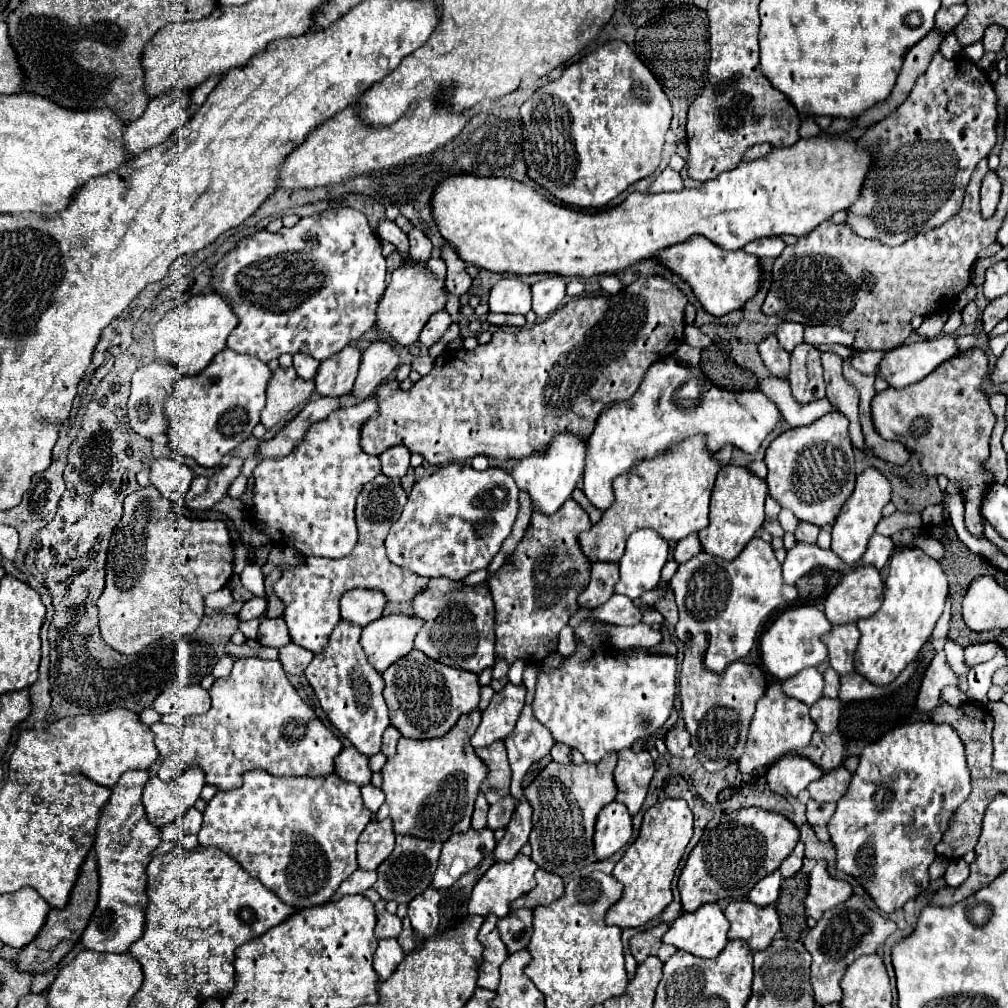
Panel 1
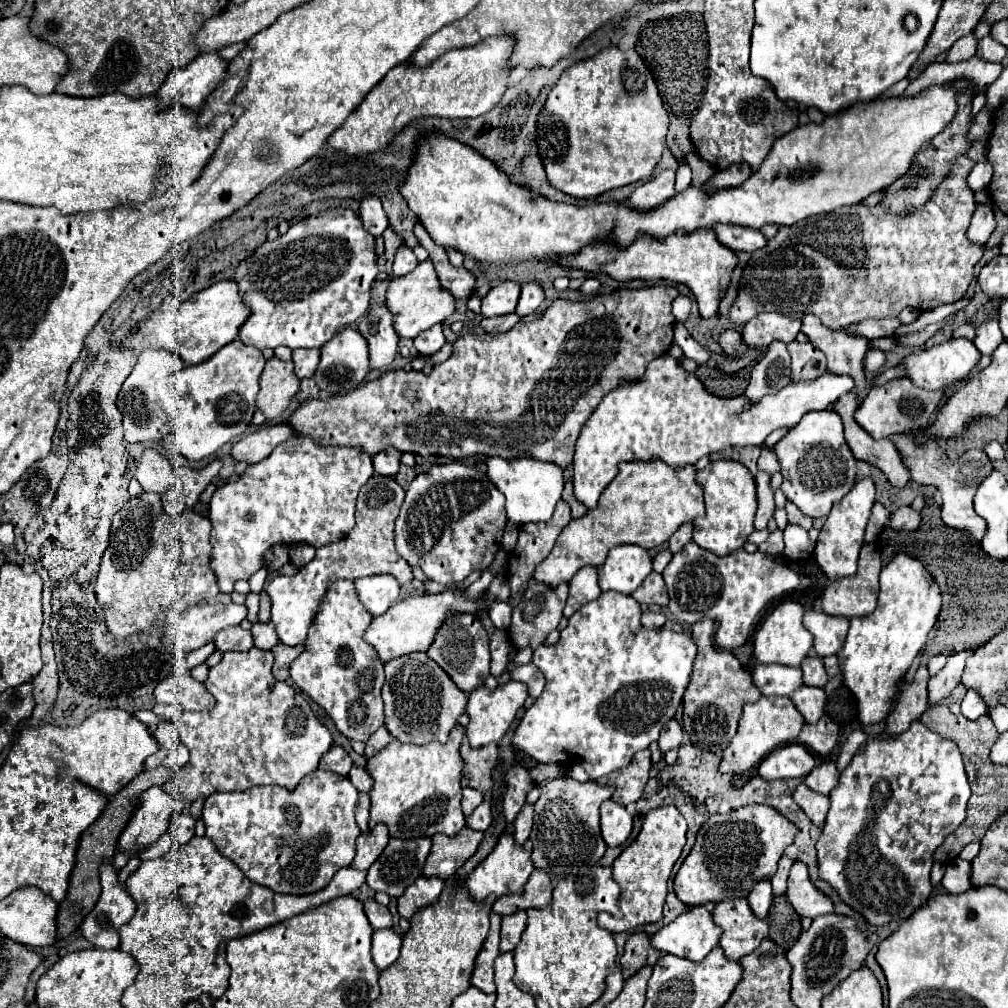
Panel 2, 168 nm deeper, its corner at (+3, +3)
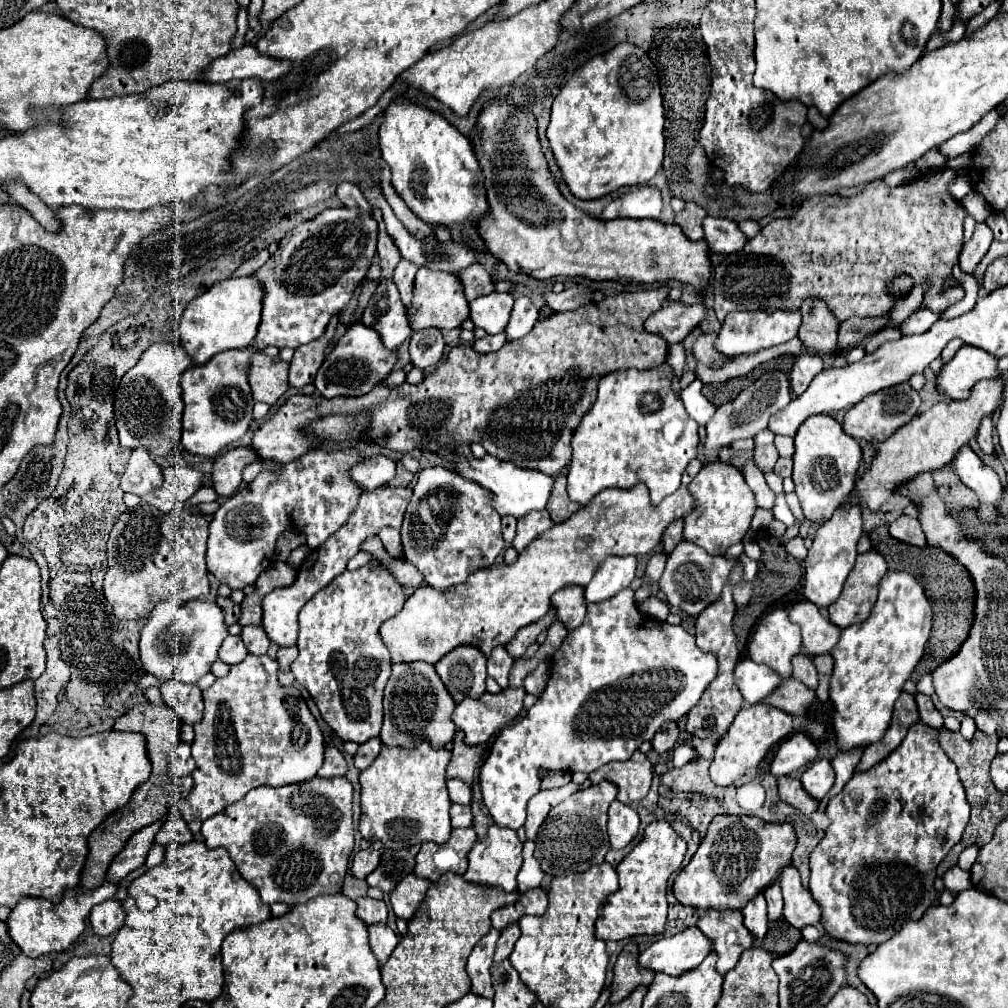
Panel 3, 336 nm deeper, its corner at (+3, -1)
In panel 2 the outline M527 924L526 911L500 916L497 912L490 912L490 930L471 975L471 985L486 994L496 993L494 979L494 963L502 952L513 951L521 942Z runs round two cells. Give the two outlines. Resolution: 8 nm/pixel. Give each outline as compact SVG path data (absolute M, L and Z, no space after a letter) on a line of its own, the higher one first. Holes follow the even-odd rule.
M495 911L490 912L490 930L479 955L477 955L475 968L471 975L471 985L486 994L496 993L494 963L500 954L501 924L502 916Z
M526 911L502 917L500 929L500 953L513 951L521 942L527 924Z

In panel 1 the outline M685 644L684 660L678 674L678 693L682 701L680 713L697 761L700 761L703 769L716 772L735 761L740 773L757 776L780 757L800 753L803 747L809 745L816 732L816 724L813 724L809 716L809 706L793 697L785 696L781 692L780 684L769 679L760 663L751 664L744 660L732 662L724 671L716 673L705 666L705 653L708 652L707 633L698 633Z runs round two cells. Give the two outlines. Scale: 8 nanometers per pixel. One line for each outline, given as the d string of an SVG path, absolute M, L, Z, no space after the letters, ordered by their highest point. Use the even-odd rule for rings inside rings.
M698 633L685 644L684 660L678 674L678 693L682 701L680 713L697 761L703 769L720 771L729 763L738 762L744 751L756 704L764 696L770 679L760 663L751 664L744 660L732 662L721 673L708 669L705 666L707 633Z
M770 680L764 696L756 704L745 749L738 758L737 764L740 773L760 775L780 757L802 752L803 747L809 745L815 732L816 724L813 724L809 716L809 706L793 697L785 696L781 692L780 684Z

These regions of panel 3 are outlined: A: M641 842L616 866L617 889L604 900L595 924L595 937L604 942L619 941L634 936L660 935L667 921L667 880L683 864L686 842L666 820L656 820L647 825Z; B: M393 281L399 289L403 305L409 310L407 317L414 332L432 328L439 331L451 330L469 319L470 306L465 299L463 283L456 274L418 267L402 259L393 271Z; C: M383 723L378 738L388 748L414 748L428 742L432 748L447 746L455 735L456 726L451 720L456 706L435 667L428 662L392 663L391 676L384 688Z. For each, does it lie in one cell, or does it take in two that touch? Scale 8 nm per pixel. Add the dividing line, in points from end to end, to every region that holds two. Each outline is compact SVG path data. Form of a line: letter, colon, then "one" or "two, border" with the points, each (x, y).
A: one
B: two, border (418, 267), (413, 280), (412, 299), (409, 309)
C: one

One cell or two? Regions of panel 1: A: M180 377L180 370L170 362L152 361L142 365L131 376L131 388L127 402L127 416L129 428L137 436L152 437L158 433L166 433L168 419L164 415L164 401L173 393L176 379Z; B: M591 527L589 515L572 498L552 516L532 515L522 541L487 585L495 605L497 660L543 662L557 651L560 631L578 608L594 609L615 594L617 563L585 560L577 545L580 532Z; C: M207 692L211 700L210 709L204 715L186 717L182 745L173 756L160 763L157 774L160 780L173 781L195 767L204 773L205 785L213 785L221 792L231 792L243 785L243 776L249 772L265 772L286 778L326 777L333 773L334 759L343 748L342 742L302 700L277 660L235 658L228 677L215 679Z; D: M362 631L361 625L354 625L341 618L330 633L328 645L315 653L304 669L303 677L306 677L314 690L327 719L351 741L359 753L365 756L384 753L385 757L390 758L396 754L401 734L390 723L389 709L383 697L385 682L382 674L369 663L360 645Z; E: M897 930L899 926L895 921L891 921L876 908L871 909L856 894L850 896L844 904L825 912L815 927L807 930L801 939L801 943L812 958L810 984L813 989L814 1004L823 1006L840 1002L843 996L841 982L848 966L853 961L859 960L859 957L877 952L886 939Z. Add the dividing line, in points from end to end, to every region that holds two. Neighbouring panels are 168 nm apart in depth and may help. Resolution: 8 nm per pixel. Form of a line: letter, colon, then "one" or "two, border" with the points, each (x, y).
A: one
B: two, border (592, 562), (589, 570), (589, 580), (576, 597), (576, 603), (579, 607)
C: one
D: two, border (390, 723), (383, 731), (381, 737), (381, 752)
E: one

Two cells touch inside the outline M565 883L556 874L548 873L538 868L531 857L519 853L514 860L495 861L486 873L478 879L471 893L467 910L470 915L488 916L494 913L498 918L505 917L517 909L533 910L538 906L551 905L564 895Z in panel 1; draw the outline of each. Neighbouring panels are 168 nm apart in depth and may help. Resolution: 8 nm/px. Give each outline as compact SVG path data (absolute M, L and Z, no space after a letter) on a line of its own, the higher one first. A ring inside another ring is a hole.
M519 853L514 860L495 861L486 873L478 879L471 893L467 910L470 915L488 916L489 913L494 913L498 918L505 917L511 913L511 903L530 893L536 887L535 873L538 865L532 861L531 857Z
M538 868L535 879L537 882L536 887L530 893L513 901L510 906L511 911L523 908L533 910L538 906L551 905L561 895L564 895L565 883L559 875Z

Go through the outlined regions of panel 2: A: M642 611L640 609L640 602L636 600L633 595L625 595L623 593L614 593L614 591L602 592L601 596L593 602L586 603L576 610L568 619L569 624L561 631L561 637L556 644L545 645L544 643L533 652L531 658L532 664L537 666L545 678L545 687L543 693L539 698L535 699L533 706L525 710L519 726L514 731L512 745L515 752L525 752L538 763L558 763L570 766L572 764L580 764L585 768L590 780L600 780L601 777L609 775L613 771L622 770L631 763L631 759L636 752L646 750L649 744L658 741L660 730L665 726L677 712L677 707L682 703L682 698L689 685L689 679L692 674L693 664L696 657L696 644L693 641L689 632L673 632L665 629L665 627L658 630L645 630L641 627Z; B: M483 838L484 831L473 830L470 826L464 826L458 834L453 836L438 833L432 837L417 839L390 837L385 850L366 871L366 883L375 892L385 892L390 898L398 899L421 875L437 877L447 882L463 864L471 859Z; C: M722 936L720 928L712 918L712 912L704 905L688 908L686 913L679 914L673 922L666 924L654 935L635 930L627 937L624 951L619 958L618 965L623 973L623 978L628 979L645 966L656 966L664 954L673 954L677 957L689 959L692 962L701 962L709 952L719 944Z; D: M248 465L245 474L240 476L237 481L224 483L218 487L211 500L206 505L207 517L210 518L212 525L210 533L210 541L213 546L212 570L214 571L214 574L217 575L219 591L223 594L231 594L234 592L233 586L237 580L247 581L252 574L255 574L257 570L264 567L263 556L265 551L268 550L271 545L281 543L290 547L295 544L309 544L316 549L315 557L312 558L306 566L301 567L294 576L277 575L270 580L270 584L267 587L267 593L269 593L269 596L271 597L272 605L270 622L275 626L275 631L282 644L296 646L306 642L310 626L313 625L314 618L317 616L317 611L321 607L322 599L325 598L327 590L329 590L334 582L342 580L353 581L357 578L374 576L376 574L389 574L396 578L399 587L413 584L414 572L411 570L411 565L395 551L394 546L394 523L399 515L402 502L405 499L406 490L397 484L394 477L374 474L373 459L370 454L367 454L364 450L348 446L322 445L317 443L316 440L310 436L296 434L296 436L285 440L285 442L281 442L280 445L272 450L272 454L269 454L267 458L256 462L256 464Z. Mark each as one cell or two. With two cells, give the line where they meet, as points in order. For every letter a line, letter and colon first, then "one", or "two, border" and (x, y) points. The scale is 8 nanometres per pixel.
A: one
B: two, border (432, 837), (431, 847), (422, 868), (423, 874)
C: two, border (651, 936), (650, 944), (664, 953)
D: two, border (374, 475), (358, 490), (355, 498), (355, 523), (350, 532), (339, 540), (316, 549)

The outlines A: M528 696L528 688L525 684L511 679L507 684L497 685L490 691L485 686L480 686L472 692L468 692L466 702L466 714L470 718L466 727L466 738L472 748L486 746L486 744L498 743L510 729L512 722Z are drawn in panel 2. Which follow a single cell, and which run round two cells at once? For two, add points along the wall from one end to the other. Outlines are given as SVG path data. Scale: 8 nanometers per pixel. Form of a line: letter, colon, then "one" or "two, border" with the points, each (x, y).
A: one

